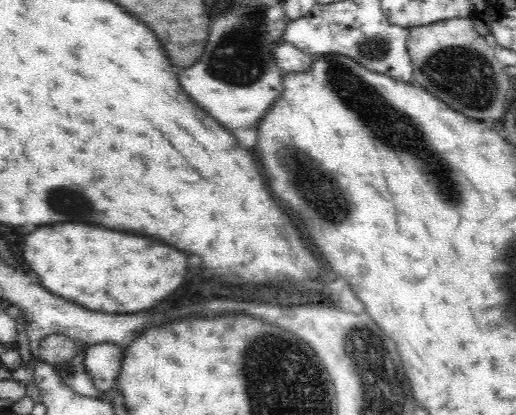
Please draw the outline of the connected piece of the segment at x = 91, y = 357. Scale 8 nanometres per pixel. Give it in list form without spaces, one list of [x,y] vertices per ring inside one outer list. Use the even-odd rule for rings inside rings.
[[[97,343],[83,349],[83,366],[94,387],[100,393],[114,389],[115,375],[118,373],[125,346]]]

